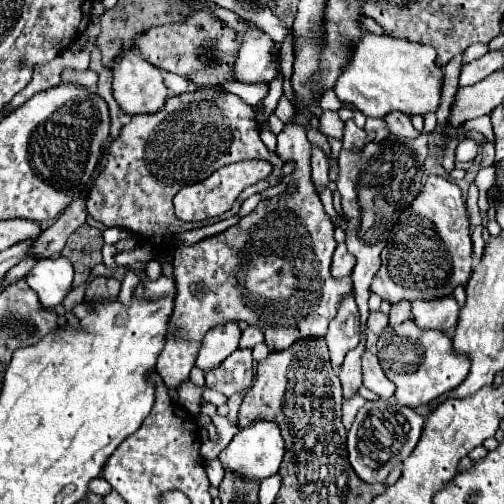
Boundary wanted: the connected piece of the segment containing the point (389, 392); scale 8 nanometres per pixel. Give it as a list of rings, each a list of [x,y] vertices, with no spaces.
[[[364,351],[364,355],[362,355],[362,369],[364,369],[364,385],[370,387],[370,391],[378,393],[384,399],[394,395],[394,385],[384,375],[384,371],[382,371],[382,367],[378,363],[378,357],[374,353]]]

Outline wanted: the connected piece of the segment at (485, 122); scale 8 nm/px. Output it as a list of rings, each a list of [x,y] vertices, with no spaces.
[[[484,115],[484,117],[478,117],[478,119],[472,119],[472,121],[466,121],[464,123],[464,129],[474,129],[474,131],[480,131],[488,137],[488,141],[494,139],[492,135],[492,123],[490,123],[490,117]]]

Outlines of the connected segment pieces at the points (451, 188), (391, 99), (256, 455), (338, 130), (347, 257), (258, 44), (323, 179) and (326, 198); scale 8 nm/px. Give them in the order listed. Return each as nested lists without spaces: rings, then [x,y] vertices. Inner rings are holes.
[[[428,177],[416,201],[412,201],[412,205],[404,209],[400,221],[396,223],[396,229],[392,229],[392,237],[388,237],[388,243],[382,249],[382,267],[376,273],[370,291],[388,303],[400,303],[400,301],[412,303],[418,299],[432,301],[450,297],[458,285],[468,283],[470,275],[472,275],[472,239],[462,193],[456,183],[444,177]]]
[[[364,31],[364,35],[352,45],[348,63],[342,69],[334,91],[340,101],[356,105],[356,109],[366,113],[368,117],[384,117],[390,111],[424,115],[428,111],[436,111],[440,105],[444,73],[434,61],[436,49],[432,49],[430,45]]]
[[[260,421],[258,425],[242,429],[230,441],[230,445],[218,455],[218,459],[220,459],[222,467],[226,471],[230,471],[232,475],[236,475],[244,481],[262,481],[262,479],[278,473],[282,455],[284,455],[284,441],[282,441],[278,425],[272,421]]]
[[[324,111],[320,117],[320,131],[326,137],[342,137],[342,129],[344,129],[344,121],[340,121],[338,113],[332,111]]]
[[[338,243],[336,251],[334,251],[334,259],[332,259],[332,275],[334,277],[348,277],[354,269],[356,259],[348,253],[346,243]]]
[[[260,29],[246,33],[234,63],[234,77],[240,83],[270,83],[276,77],[274,47],[274,41]]]
[[[312,145],[312,183],[316,187],[328,185],[328,155],[316,145]]]
[[[327,187],[320,193],[320,199],[324,206],[324,210],[332,219],[332,223],[334,223],[335,228],[338,226],[338,214],[333,206],[333,195],[330,189]]]

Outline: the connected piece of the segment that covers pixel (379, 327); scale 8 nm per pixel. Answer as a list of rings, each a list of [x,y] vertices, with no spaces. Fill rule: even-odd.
[[[376,311],[376,313],[370,313],[366,327],[368,327],[370,331],[374,331],[376,335],[382,335],[382,331],[388,327],[388,317],[386,317],[384,313],[380,313],[380,311]]]

